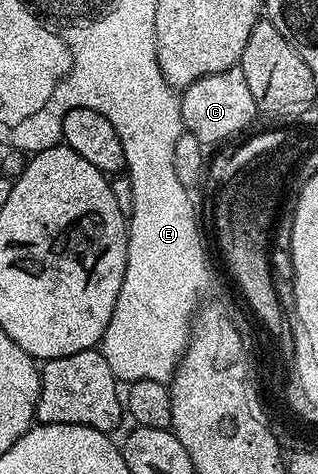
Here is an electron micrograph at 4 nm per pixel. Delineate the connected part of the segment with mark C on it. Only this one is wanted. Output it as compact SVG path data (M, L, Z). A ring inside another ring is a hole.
M240 66L200 77L187 88L181 89L180 99L183 129L193 134L203 146L232 139L237 132L244 131L253 122L254 116L259 115L252 90L248 90L248 82Z

